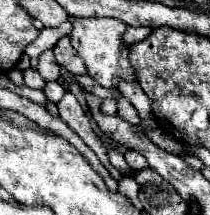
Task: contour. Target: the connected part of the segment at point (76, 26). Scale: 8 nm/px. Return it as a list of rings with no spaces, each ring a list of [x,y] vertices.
[[[73,19],[71,43],[85,61],[87,73],[105,89],[117,89],[121,81],[137,81],[135,69],[129,61],[129,45],[123,41],[125,31],[127,25],[119,19]]]

